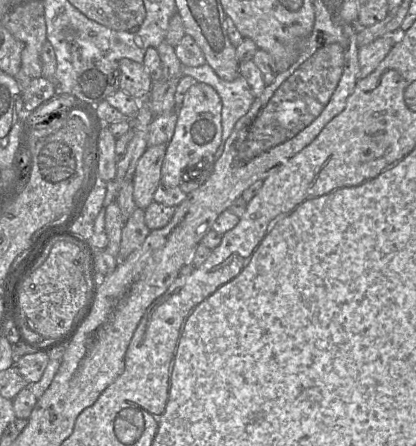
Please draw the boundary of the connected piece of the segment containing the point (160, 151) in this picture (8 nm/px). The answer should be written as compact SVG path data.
M167 145L147 147L137 162L133 175L133 199L136 207L145 210L153 202L154 193L161 183L162 164Z

